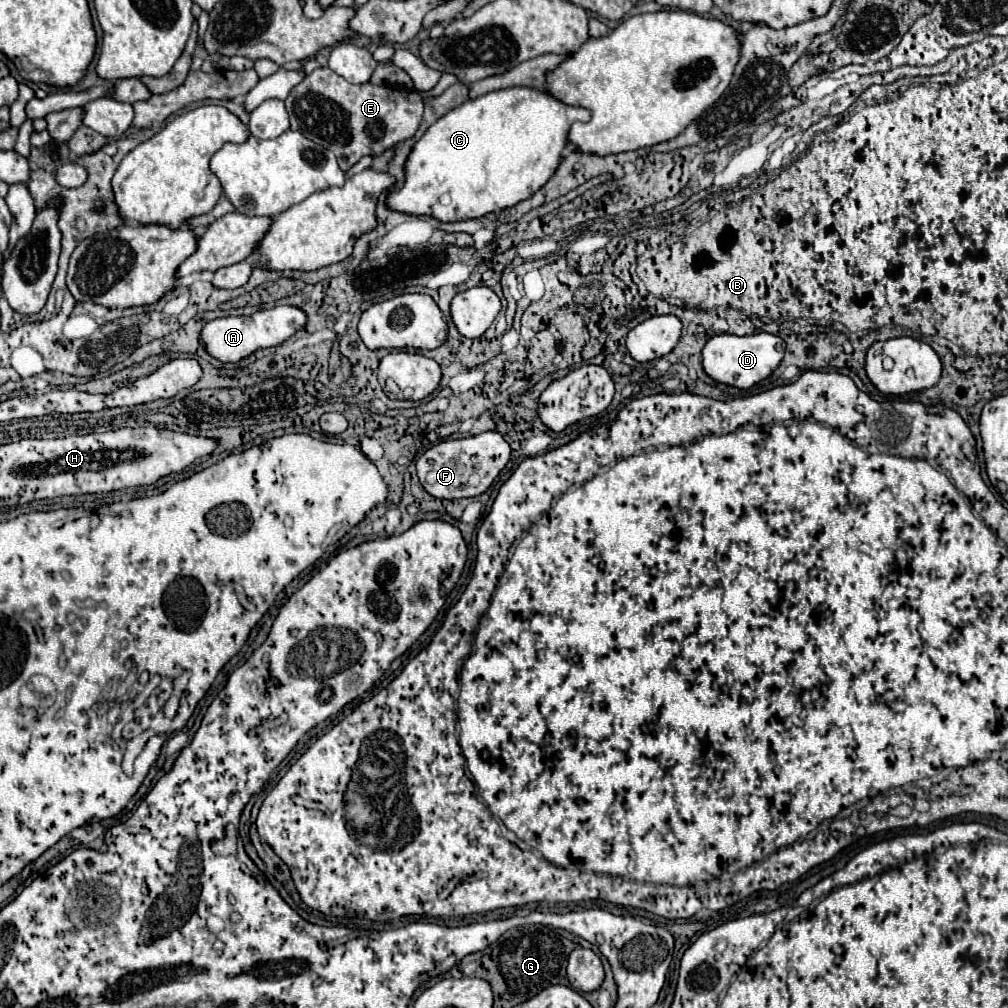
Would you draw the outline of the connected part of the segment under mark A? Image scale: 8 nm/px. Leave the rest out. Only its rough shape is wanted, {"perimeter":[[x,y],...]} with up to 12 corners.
{"perimeter":[[295,305],[247,317],[221,317],[203,327],[215,359],[237,363],[281,345],[305,323]]}

